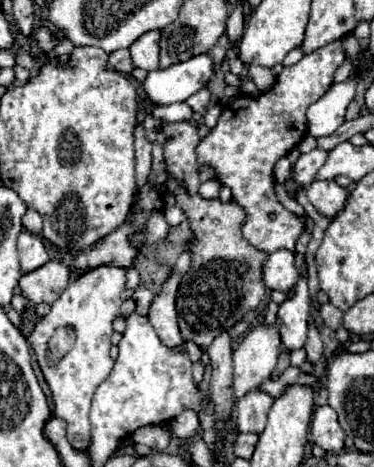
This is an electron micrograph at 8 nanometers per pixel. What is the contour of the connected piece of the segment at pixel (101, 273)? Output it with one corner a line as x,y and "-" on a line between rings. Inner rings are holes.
100,265
98,269
88,269
86,273
74,273
68,289
52,305
52,311
38,321
32,335
28,337
30,345
36,351
44,379
50,385
54,399
54,415
68,423
68,441
72,447
84,451
90,443
90,403
98,385
112,371
110,357
110,337
114,333
112,321
120,315
122,291
126,289
126,271
116,265
-
62,327
70,327
74,333
72,347
60,355
60,351
50,351
50,341
54,333

